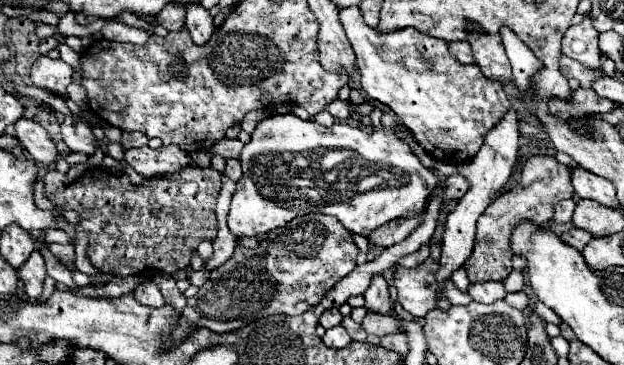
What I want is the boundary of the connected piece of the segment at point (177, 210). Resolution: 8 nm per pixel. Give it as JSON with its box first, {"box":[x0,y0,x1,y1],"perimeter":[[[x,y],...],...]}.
{"box":[51,166,221,276],"perimeter":[[[187,166],[183,170],[173,172],[171,176],[155,176],[143,178],[139,186],[131,184],[129,176],[111,176],[101,168],[91,170],[85,180],[71,182],[63,192],[55,194],[51,200],[57,208],[75,210],[79,214],[79,228],[85,230],[89,244],[87,244],[87,258],[95,268],[111,276],[133,276],[143,272],[145,268],[157,268],[161,272],[173,274],[189,266],[191,250],[199,246],[201,240],[213,240],[217,236],[217,218],[215,218],[215,202],[221,188],[221,172],[215,168],[199,168]]]}

